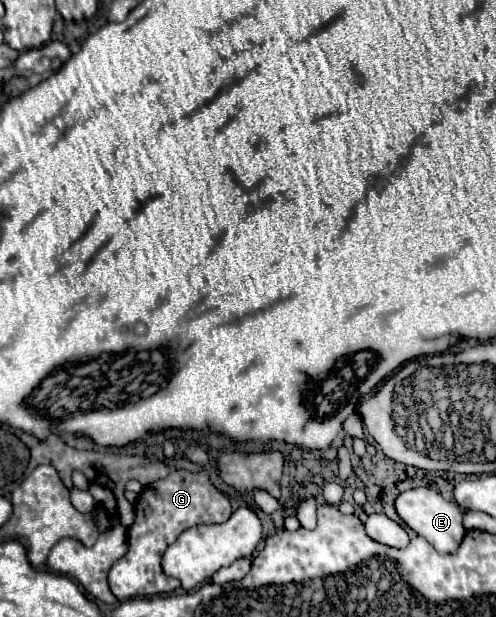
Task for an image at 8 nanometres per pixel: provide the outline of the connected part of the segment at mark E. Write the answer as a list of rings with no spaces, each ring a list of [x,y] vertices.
[[[416,488],[402,492],[396,498],[396,510],[400,518],[422,538],[426,538],[440,554],[454,554],[466,534],[462,526],[462,510],[454,502],[446,502],[436,490],[432,488]]]

